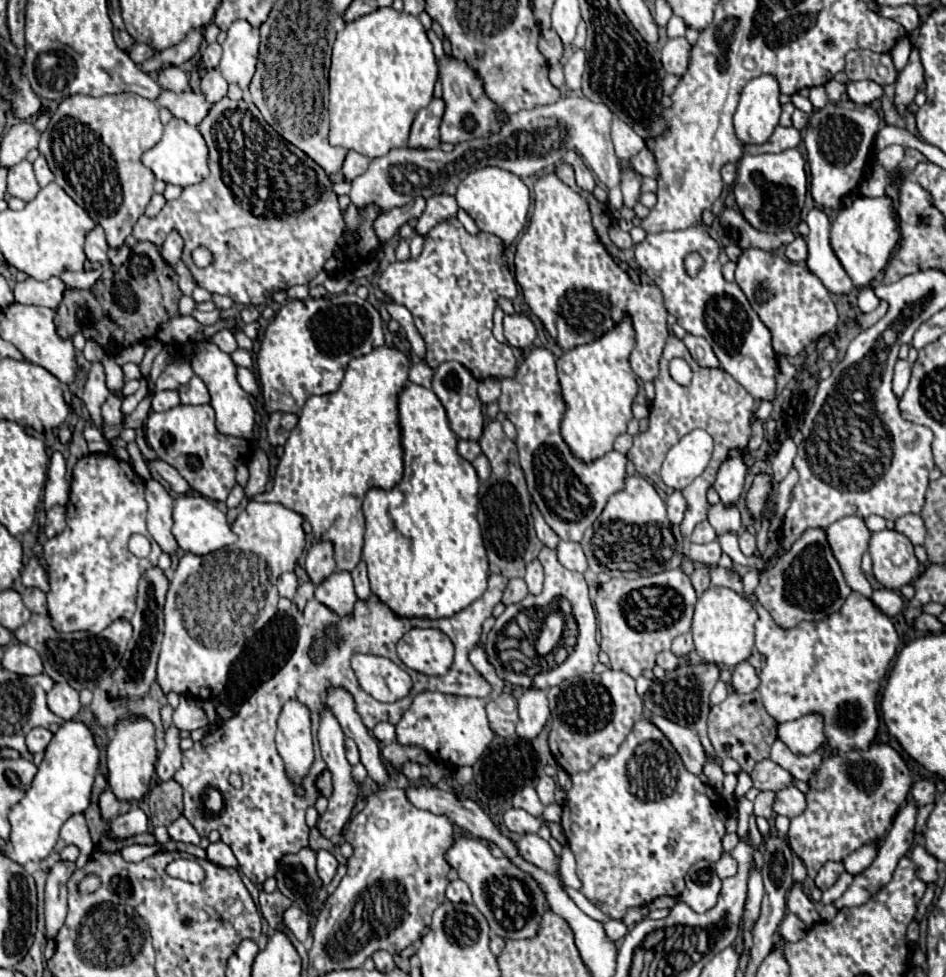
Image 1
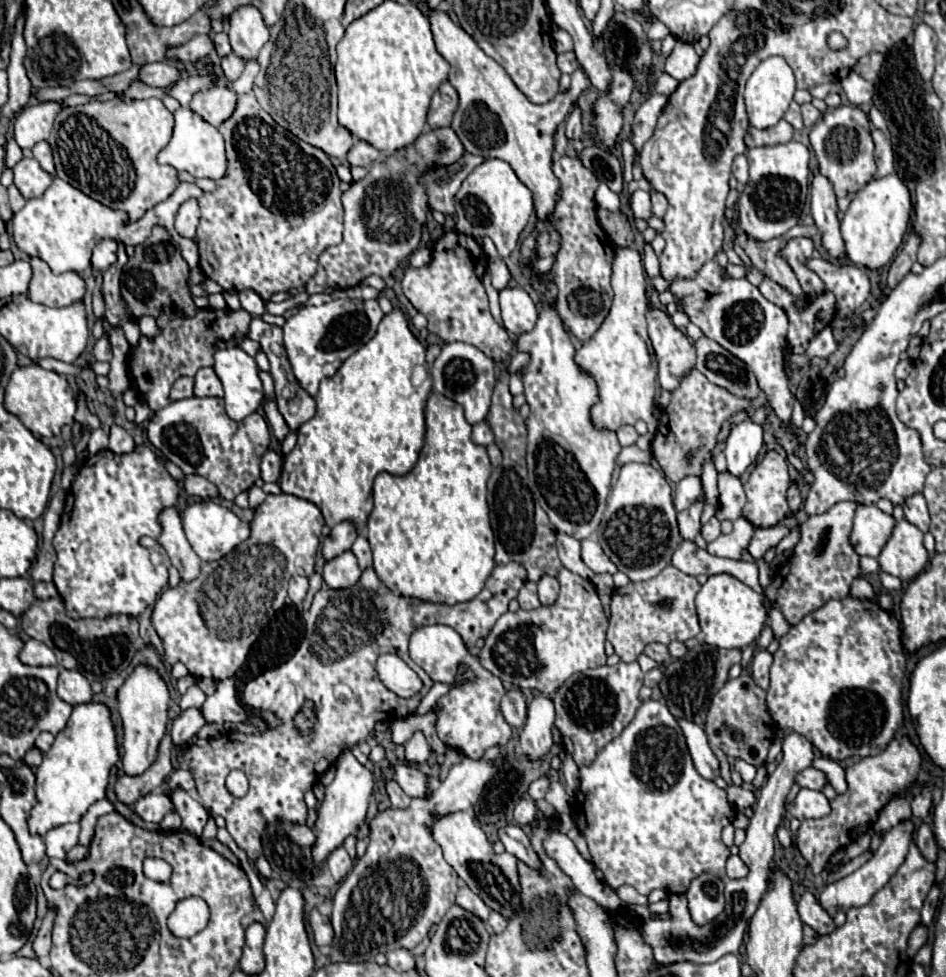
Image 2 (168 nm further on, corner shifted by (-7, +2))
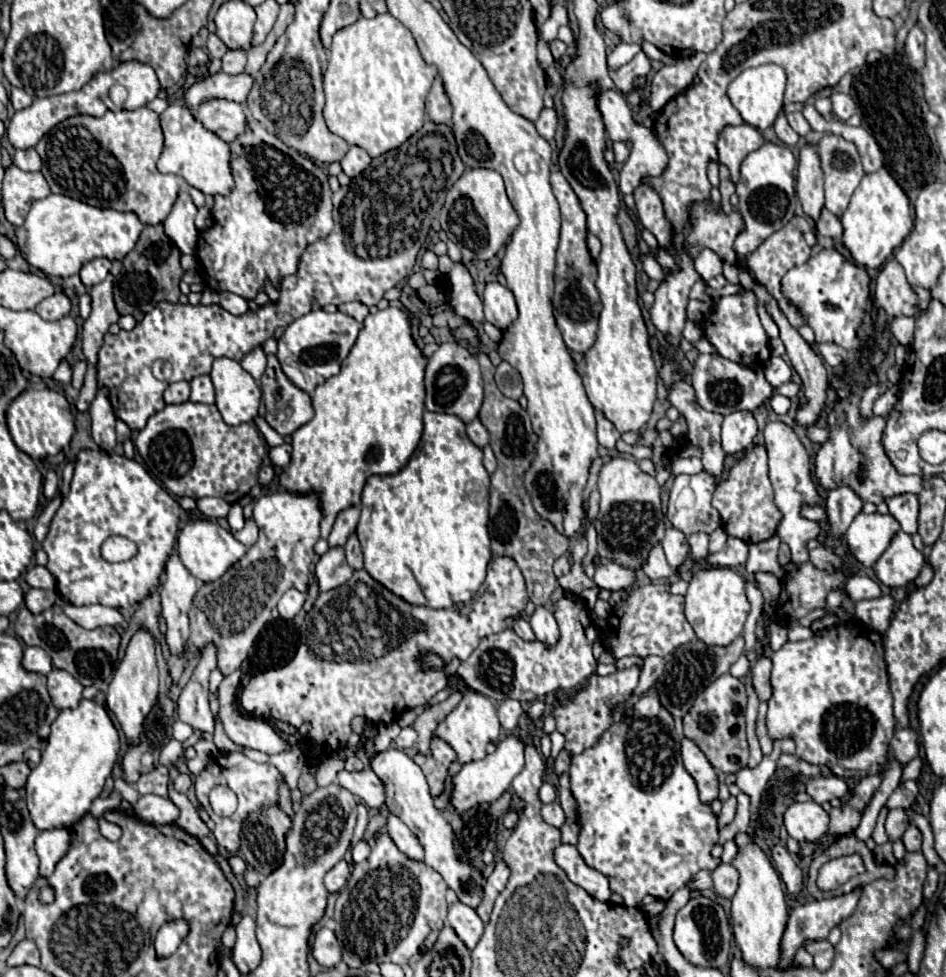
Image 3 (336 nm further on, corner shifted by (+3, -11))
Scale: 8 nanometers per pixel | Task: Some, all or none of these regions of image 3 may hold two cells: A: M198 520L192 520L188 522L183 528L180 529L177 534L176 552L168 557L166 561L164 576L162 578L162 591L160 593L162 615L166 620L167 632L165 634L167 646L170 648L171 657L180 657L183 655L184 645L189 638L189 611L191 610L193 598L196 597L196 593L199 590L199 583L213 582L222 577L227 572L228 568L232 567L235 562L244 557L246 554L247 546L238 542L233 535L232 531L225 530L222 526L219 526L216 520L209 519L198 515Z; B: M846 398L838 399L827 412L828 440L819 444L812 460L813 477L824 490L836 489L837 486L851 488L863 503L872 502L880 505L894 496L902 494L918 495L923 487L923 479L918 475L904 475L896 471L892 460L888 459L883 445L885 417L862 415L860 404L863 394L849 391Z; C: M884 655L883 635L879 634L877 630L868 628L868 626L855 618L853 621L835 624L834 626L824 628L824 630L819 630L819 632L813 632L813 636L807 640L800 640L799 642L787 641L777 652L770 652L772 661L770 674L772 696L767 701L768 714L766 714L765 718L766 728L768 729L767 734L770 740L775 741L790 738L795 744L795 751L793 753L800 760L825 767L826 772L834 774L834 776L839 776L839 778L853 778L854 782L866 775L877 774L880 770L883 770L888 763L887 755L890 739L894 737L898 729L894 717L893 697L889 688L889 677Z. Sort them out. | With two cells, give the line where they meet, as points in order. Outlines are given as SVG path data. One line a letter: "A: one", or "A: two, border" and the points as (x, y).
A: two, border (174, 553), (186, 568), (198, 583)
B: one
C: one

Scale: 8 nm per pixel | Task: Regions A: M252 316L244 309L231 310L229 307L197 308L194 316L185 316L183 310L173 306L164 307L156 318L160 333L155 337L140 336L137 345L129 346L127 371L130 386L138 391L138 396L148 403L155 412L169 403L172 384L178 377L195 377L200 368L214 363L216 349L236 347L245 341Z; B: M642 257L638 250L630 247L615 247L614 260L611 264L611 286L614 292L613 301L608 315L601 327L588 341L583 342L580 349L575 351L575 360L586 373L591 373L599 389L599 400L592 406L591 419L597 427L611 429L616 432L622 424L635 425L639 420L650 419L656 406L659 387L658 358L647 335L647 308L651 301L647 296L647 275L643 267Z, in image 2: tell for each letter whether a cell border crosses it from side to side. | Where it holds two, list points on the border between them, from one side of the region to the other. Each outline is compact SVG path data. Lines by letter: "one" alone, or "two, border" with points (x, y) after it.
A: one
B: one

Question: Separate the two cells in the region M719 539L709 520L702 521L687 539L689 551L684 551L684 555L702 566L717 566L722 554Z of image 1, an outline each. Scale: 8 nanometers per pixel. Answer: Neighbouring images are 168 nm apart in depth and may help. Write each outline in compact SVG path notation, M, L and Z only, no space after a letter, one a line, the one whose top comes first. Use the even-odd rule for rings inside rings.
M705 520L702 521L702 523L699 523L699 525L696 525L687 541L689 544L706 544L719 539L720 537L716 535L713 526L709 524L709 520Z
M719 540L706 544L689 544L687 547L689 551L687 553L684 551L685 557L702 566L717 566L721 558L722 548Z

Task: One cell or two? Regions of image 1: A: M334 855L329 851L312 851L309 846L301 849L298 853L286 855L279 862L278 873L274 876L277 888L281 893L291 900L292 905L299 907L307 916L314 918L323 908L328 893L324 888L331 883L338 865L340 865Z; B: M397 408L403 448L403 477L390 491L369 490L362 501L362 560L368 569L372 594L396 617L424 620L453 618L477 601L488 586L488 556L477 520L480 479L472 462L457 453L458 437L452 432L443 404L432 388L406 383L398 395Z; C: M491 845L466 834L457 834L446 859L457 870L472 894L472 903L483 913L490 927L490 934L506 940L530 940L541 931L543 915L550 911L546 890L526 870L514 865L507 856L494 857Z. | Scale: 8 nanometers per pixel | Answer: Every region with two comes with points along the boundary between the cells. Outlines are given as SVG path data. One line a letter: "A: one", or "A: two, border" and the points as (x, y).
A: two, border (316, 852), (315, 869), (324, 886)
B: one
C: one

